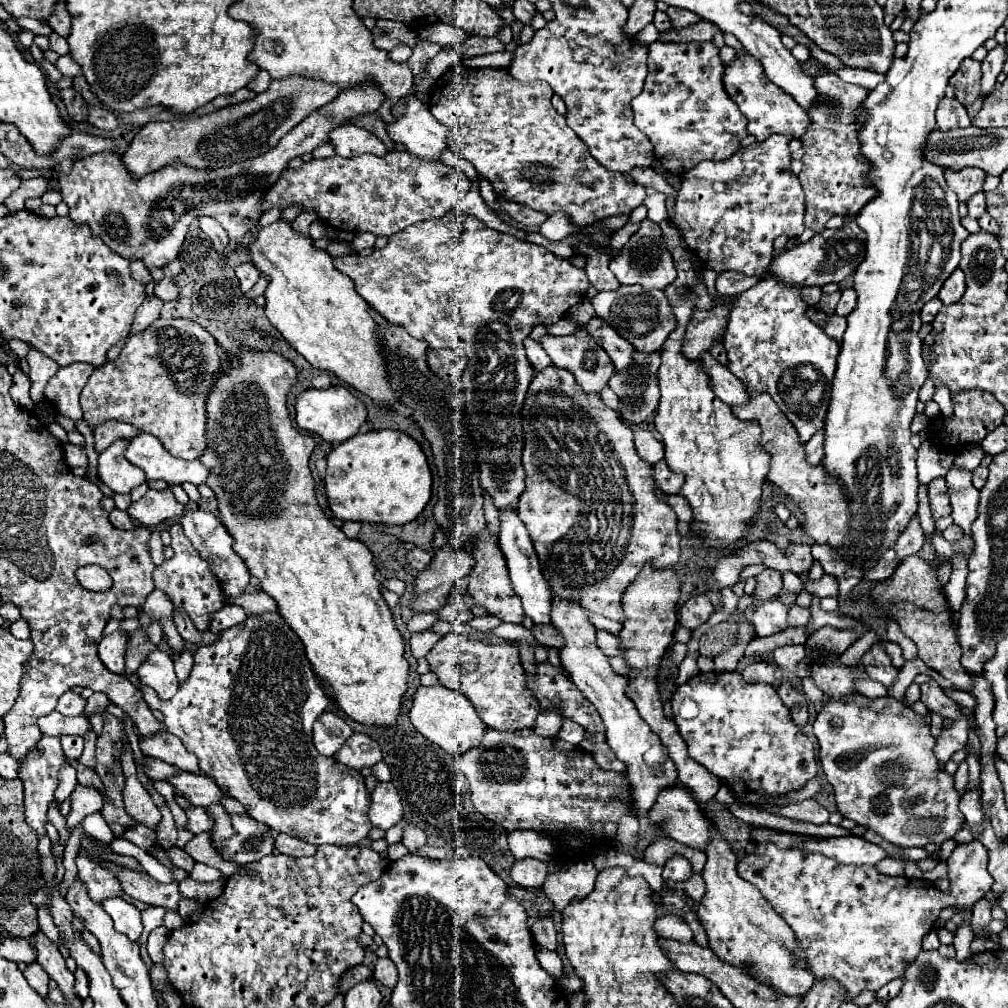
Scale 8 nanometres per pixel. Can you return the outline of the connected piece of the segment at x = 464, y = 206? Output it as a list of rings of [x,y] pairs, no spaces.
[[[472,188],[472,190],[460,200],[460,204],[456,206],[456,210],[460,210],[460,212],[466,214],[466,216],[472,216],[472,218],[482,220],[482,222],[484,222],[488,228],[492,228],[492,230],[498,230],[498,232],[504,232],[504,234],[514,236],[516,239],[528,241],[527,234],[524,230],[514,228],[514,226],[508,226],[506,222],[502,222],[502,220],[486,206],[486,202],[482,200],[478,188]]]

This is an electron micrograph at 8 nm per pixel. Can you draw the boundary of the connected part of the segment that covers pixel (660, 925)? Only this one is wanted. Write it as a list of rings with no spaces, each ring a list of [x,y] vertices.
[[[666,914],[654,922],[654,930],[660,938],[672,938],[680,942],[692,942],[692,930],[690,926],[674,914]]]

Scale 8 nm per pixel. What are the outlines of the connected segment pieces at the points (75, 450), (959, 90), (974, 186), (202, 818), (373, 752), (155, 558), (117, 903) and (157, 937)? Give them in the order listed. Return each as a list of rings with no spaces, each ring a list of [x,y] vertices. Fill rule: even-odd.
[[[66,444],[64,446],[64,458],[68,462],[68,466],[88,466],[88,458],[86,458],[86,452],[74,444]]]
[[[972,58],[962,62],[960,70],[950,78],[950,86],[956,90],[956,98],[968,106],[974,102],[974,90],[980,90],[980,64]]]
[[[964,168],[960,172],[944,172],[944,178],[950,186],[950,190],[954,190],[958,194],[960,202],[966,202],[972,194],[982,190],[984,184],[984,176],[986,172],[982,172],[980,168]]]
[[[190,806],[186,810],[186,818],[188,818],[188,824],[186,828],[192,832],[192,834],[198,834],[198,832],[208,832],[214,824],[214,820],[208,816],[206,808],[202,806]]]
[[[352,734],[342,748],[338,750],[338,754],[334,756],[340,764],[344,764],[346,768],[352,770],[362,770],[362,768],[370,768],[376,762],[382,760],[382,752],[380,746],[366,734]]]
[[[154,530],[152,532],[152,538],[148,542],[148,550],[150,550],[150,556],[152,556],[152,562],[156,566],[160,566],[166,558],[164,558],[164,546],[162,546],[162,540],[160,540],[160,532]]]
[[[106,898],[102,900],[102,908],[112,916],[114,920],[114,928],[120,934],[126,934],[132,942],[136,942],[142,934],[142,916],[140,910],[128,902],[124,902],[122,898]]]
[[[166,926],[154,928],[150,932],[150,938],[148,938],[146,948],[148,948],[148,954],[150,954],[150,958],[152,958],[154,964],[162,964],[162,946],[164,946],[166,938],[168,938],[168,928]]]

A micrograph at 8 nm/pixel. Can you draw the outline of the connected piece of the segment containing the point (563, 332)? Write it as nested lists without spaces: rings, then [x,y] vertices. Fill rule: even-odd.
[[[563,318],[559,320],[556,324],[545,324],[547,331],[550,335],[557,336],[566,336],[575,333],[579,328],[580,325],[570,321],[567,318]]]

